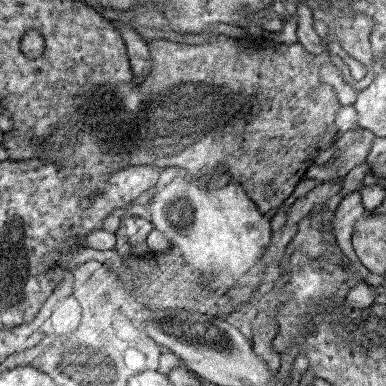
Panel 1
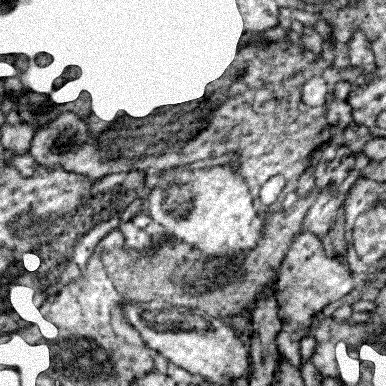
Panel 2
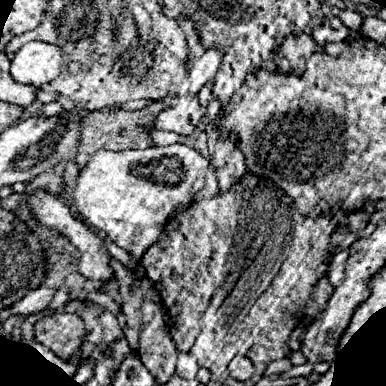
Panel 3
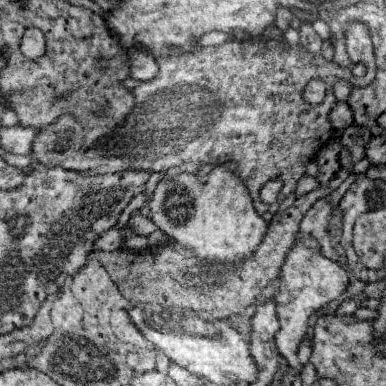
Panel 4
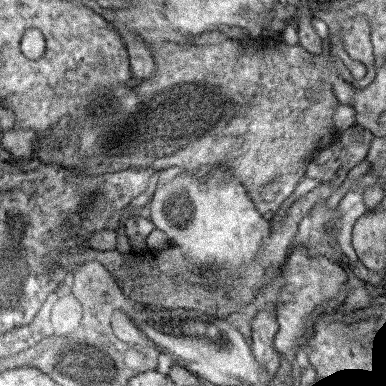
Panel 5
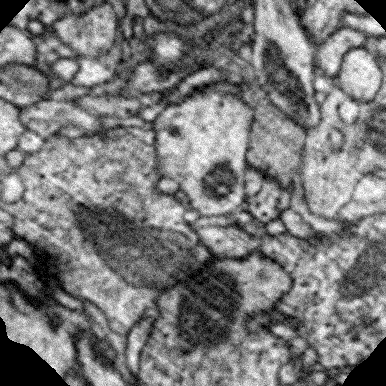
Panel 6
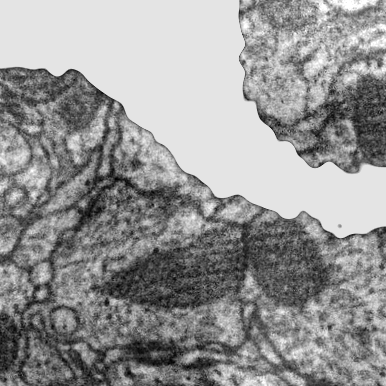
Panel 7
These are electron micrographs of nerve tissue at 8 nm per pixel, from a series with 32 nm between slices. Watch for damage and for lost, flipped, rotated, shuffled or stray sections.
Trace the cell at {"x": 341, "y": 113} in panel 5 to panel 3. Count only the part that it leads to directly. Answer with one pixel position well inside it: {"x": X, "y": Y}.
{"x": 187, "y": 367}

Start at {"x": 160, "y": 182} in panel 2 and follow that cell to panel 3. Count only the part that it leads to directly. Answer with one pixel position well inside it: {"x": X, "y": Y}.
{"x": 132, "y": 196}

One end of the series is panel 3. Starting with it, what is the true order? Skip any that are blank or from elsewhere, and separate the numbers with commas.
3, 7, 6, 1, 5, 4, 2

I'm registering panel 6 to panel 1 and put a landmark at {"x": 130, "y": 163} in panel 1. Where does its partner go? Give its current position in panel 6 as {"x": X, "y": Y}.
{"x": 219, "y": 258}

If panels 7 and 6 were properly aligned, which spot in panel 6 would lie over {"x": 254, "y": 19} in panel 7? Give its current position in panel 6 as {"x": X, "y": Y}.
{"x": 360, "y": 115}

